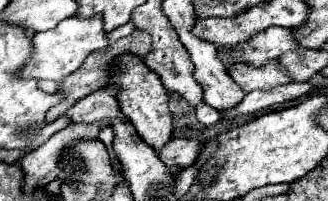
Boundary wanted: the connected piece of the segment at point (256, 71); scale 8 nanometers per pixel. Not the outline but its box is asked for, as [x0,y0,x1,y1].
[229,61,291,91]

